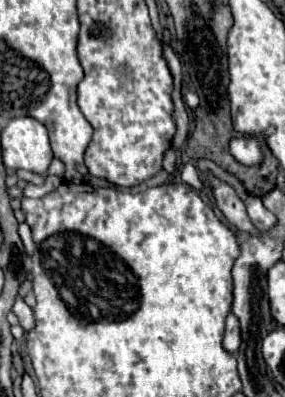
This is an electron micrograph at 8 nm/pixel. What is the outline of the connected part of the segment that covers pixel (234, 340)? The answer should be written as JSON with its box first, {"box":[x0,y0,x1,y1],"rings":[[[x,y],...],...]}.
{"box":[223,314,241,354],"rings":[[[229,314],[227,316],[227,328],[225,328],[225,338],[223,338],[223,348],[229,352],[229,354],[235,354],[239,350],[239,344],[241,344],[241,334],[239,334],[239,320]]]}

